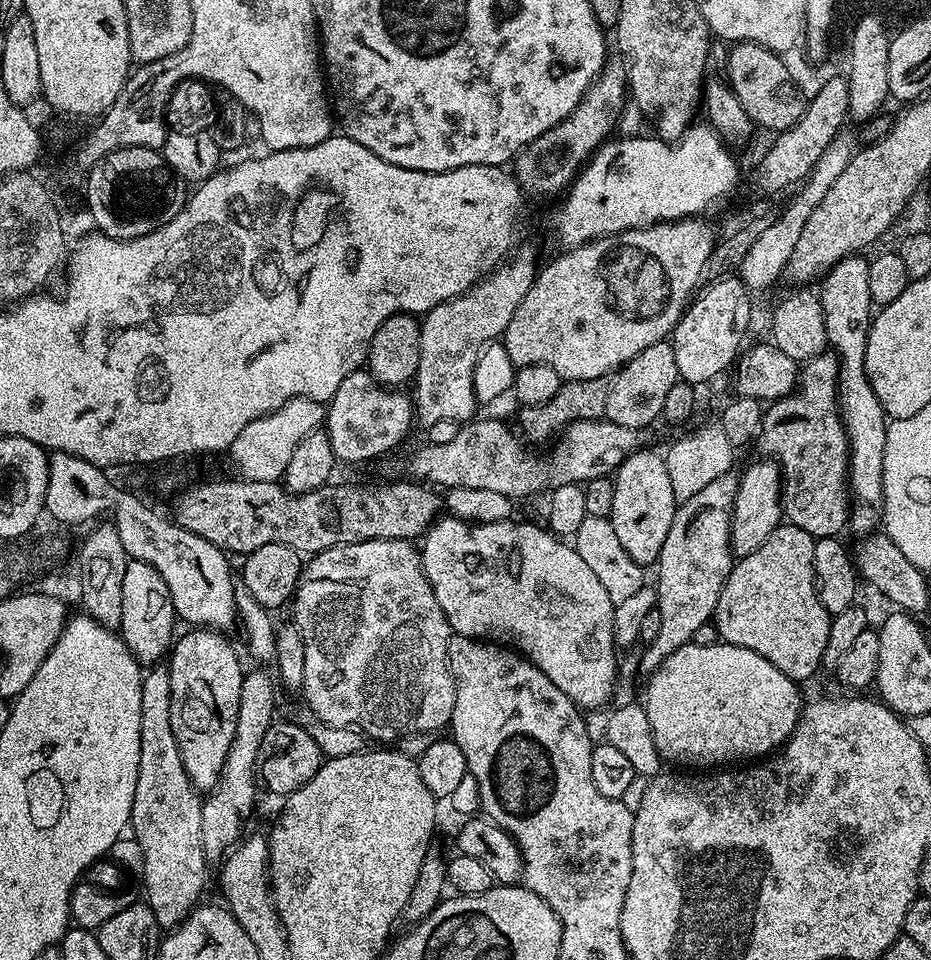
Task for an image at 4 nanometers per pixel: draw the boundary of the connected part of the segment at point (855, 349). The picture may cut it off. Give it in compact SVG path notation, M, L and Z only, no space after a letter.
M863 255L847 256L838 261L833 268L828 269L819 281L818 295L820 305L824 311L826 322L826 338L828 348L835 352L838 366L836 379L836 399L840 410L840 421L848 435L848 491L851 507L848 510L849 529L857 532L857 537L863 538L879 529L882 524L884 511L884 455L886 454L886 434L890 423L889 417L884 415L882 402L878 402L878 394L868 381L864 359L866 358L866 342L868 341L868 326L874 315L874 305L870 298L870 274L868 260Z

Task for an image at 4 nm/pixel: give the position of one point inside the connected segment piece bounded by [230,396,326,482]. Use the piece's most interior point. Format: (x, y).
(261, 453)

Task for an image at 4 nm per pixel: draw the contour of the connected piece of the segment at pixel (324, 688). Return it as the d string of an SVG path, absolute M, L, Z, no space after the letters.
M371 540L370 542L354 542L339 544L315 553L312 560L303 565L300 582L296 586L294 605L296 617L294 623L302 634L302 646L306 646L306 678L302 695L308 703L311 715L335 728L354 728L365 737L373 736L376 740L392 740L406 736L436 734L439 728L447 729L452 723L454 714L454 698L456 683L448 665L448 638L450 629L446 622L446 614L442 614L442 606L438 606L438 598L434 598L434 590L424 573L424 563L420 561L417 545L411 540Z

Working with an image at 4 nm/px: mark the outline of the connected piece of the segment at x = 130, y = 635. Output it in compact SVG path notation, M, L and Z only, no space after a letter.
M129 560L126 575L122 578L122 622L118 635L130 650L130 654L141 666L159 665L169 655L174 643L172 631L175 630L176 624L178 625L178 617L174 610L174 602L170 598L170 589L166 586L162 574L158 574L158 570L154 570L154 566L146 562Z

